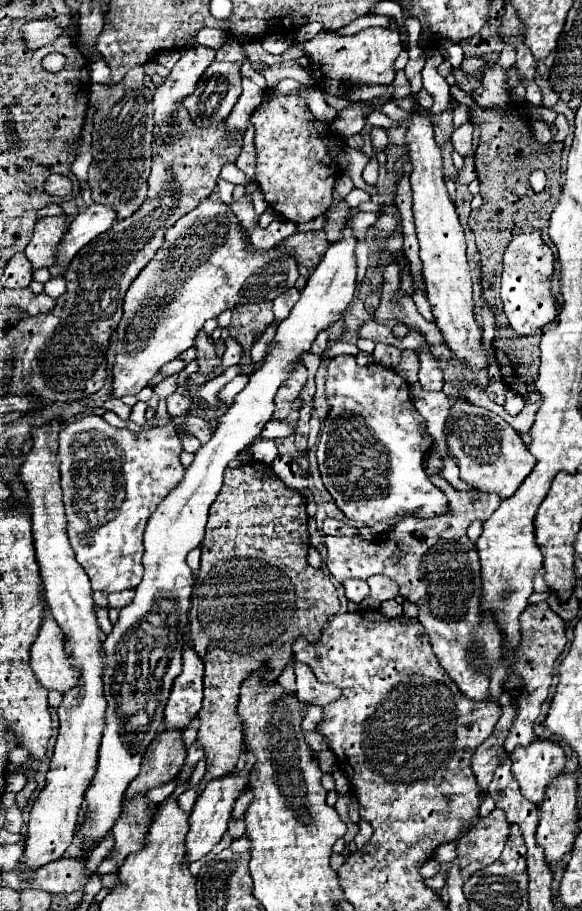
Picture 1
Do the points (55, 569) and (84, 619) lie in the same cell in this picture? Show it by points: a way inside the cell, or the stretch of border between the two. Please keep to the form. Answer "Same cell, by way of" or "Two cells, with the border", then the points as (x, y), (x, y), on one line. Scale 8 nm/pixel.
Same cell, by way of (84, 610)

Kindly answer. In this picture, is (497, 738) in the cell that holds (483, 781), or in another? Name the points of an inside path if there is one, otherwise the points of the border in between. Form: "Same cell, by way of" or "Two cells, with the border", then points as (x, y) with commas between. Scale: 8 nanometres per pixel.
Same cell, by way of (476, 766), (490, 752)

